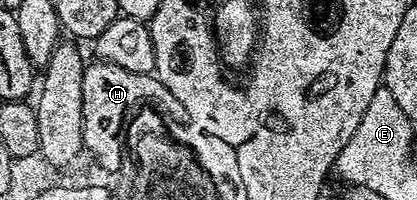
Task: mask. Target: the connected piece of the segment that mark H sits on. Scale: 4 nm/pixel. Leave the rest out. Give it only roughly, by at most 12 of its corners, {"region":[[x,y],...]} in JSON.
{"region":[[93,59],[83,71],[86,154],[116,174],[129,123],[178,108],[156,76]]}

